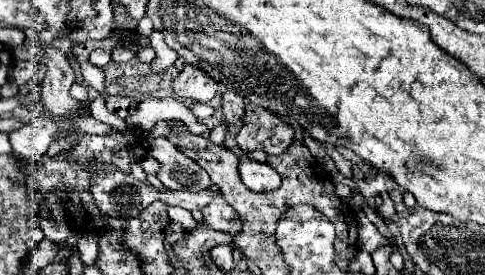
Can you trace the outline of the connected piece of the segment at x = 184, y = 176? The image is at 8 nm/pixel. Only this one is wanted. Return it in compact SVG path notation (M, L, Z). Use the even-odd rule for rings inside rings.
M151 139L151 157L161 163L159 181L171 191L201 191L211 187L211 179L195 159L183 155L169 139Z

